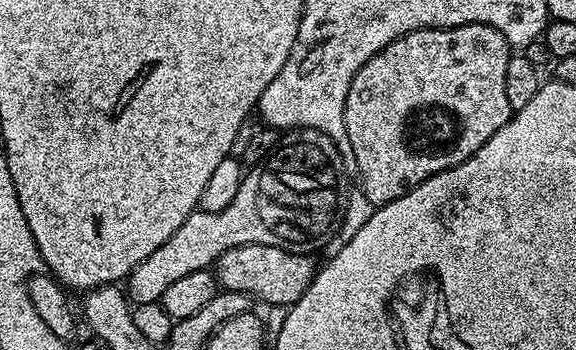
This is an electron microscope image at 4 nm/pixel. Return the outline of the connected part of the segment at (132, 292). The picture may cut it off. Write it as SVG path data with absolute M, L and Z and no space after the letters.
M294 129L284 134L283 140L272 153L265 158L261 164L254 165L245 174L246 177L240 178L239 184L233 190L233 198L229 205L225 205L217 213L206 213L204 211L194 211L188 219L183 223L183 227L179 227L179 231L175 231L175 235L171 235L171 239L167 239L167 243L163 243L163 247L158 247L156 251L151 251L151 255L147 255L147 259L143 259L143 263L139 263L139 267L135 267L129 272L127 278L127 296L133 305L142 305L143 303L155 303L160 301L163 291L167 291L167 287L171 287L171 283L175 283L179 279L183 279L183 275L191 275L191 271L199 271L200 269L209 269L223 255L223 251L227 251L231 247L243 247L244 245L266 245L267 247L279 247L286 249L292 253L308 253L316 254L316 249L324 247L328 241L332 242L337 236L339 227L345 218L345 212L349 206L349 191L351 182L345 174L347 162L341 158L339 147L335 147L335 143L327 135L323 135L323 131L318 129Z

